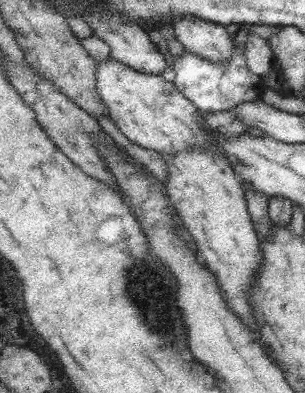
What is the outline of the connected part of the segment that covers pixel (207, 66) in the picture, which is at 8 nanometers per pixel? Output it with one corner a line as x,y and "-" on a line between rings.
238,30
230,36
234,38
234,52
231,53
230,60
223,64
216,64
186,51
173,60
171,70
175,88
182,91
184,97
187,97
202,114
224,112
234,109
239,103
258,100
266,88
262,77
253,74
246,64
244,46
248,34

